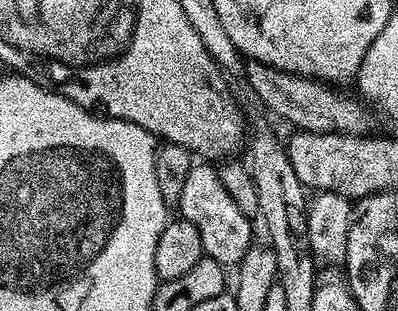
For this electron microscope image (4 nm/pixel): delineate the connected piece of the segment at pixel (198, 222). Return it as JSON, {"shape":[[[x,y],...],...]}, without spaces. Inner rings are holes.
{"shape":[[[211,163],[192,164],[189,176],[185,178],[185,188],[181,191],[181,199],[177,206],[182,220],[193,223],[201,234],[201,247],[204,254],[224,267],[238,267],[245,259],[246,252],[253,244],[251,238],[252,218],[246,217],[233,203],[233,195],[225,191],[225,183],[221,183],[219,170]]]}

